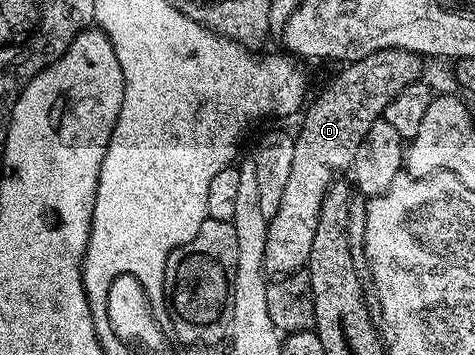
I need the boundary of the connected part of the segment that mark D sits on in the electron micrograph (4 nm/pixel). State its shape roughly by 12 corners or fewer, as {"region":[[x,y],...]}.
{"region":[[421,56],[340,69],[303,112],[265,276],[307,268],[322,197]]}

